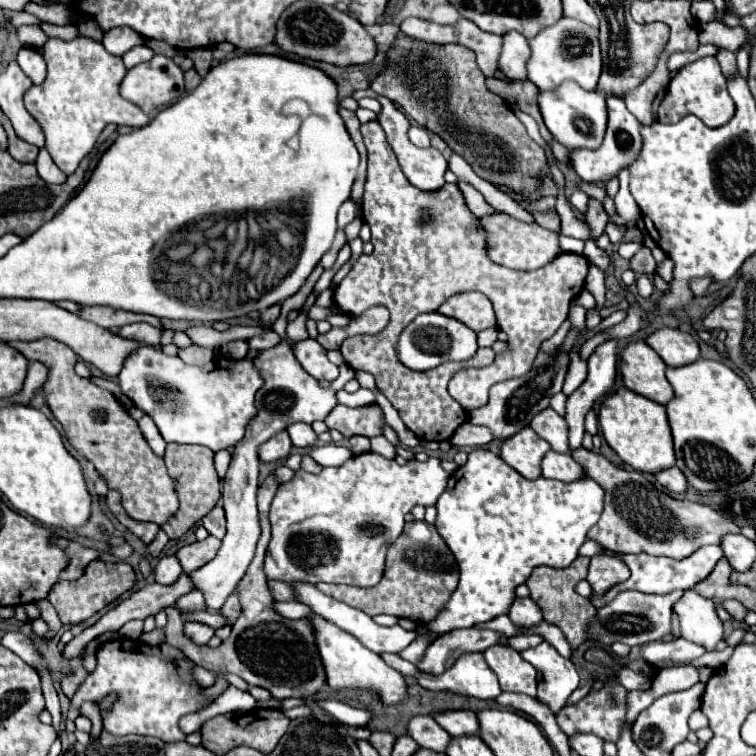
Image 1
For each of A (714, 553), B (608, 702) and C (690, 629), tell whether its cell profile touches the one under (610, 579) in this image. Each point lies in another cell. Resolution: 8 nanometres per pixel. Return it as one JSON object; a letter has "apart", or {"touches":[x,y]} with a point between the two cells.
{"A":{"touches":[619,583]},"B":"apart","C":"apart"}

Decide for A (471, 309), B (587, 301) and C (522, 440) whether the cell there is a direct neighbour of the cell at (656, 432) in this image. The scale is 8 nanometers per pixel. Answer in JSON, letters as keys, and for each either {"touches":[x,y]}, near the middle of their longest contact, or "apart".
{"A":"apart","B":"apart","C":"apart"}

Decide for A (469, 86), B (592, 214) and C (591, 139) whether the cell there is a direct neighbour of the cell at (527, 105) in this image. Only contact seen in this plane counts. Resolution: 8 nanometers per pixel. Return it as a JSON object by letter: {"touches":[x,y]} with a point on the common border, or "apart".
{"A":{"touches":[496,94]},"B":"apart","C":{"touches":[541,116]}}

